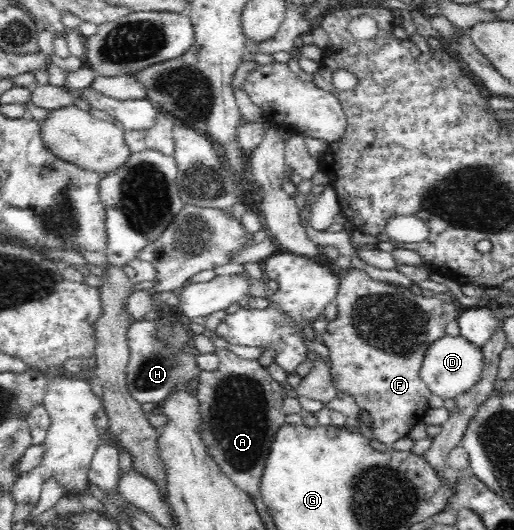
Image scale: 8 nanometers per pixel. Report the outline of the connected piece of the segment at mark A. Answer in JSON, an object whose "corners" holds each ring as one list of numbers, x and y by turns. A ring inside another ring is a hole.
{"corners":[[216,348,213,353,218,355,218,367,213,371,201,370,194,385,198,417,201,418,201,423,197,427,198,433,224,475,230,478,236,487,253,497,260,493,261,478,271,445,274,443,276,433,284,425,284,417,287,415,283,408,282,388,258,359,242,359,225,348]]}

